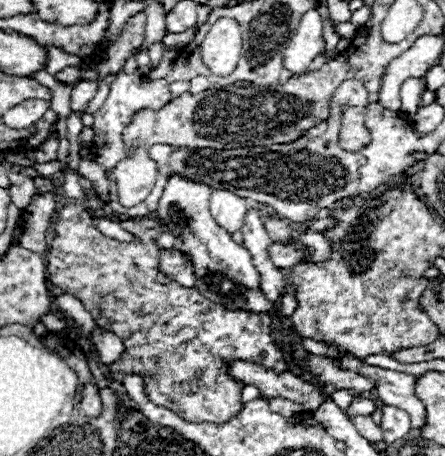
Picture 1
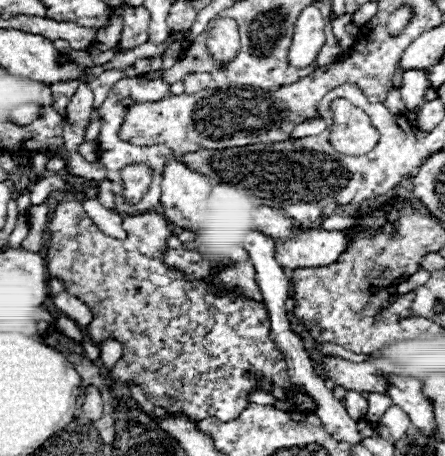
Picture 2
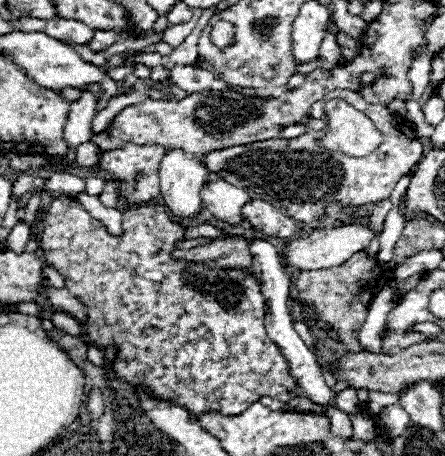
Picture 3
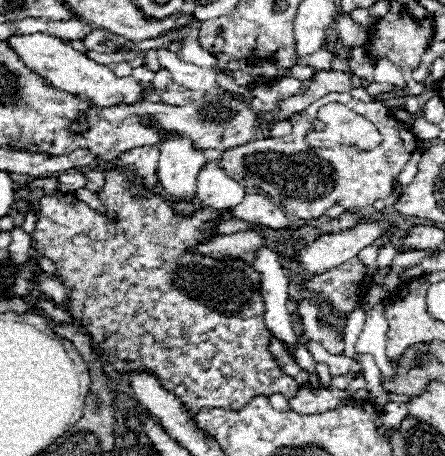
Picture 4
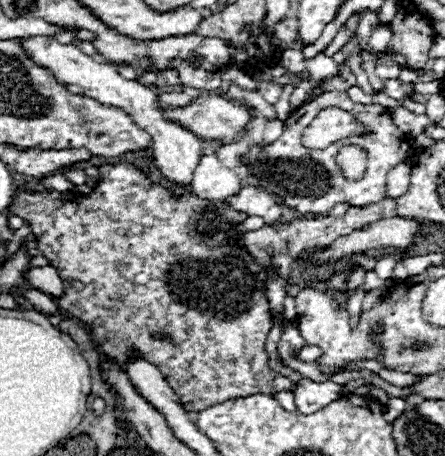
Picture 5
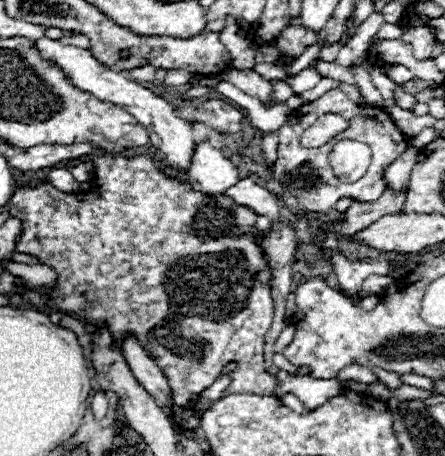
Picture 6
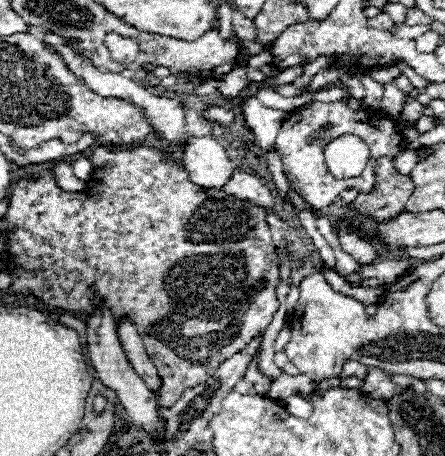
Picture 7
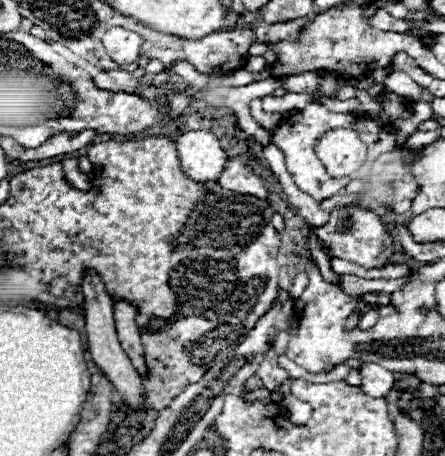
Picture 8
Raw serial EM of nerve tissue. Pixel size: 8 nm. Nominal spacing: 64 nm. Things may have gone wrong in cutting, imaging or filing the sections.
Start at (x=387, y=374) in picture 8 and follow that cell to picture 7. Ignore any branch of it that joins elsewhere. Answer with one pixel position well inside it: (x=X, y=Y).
(x=377, y=385)

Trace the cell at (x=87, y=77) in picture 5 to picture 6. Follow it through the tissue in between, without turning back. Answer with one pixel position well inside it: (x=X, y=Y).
(x=173, y=137)

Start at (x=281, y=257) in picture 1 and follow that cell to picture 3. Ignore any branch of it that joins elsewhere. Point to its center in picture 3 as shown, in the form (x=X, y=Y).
(x=324, y=249)

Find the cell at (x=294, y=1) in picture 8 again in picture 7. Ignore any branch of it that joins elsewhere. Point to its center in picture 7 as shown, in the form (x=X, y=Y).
(x=280, y=12)

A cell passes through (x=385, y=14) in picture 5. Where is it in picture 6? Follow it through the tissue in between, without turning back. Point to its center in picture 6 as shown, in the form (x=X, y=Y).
(x=394, y=13)

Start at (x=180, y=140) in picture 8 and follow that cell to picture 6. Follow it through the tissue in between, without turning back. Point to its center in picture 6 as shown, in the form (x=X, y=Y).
(x=210, y=174)

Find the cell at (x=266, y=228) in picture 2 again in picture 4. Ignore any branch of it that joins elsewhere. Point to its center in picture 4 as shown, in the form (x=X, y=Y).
(x=256, y=207)

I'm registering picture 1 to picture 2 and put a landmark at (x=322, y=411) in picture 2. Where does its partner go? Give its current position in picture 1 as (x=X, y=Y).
(x=322, y=411)

